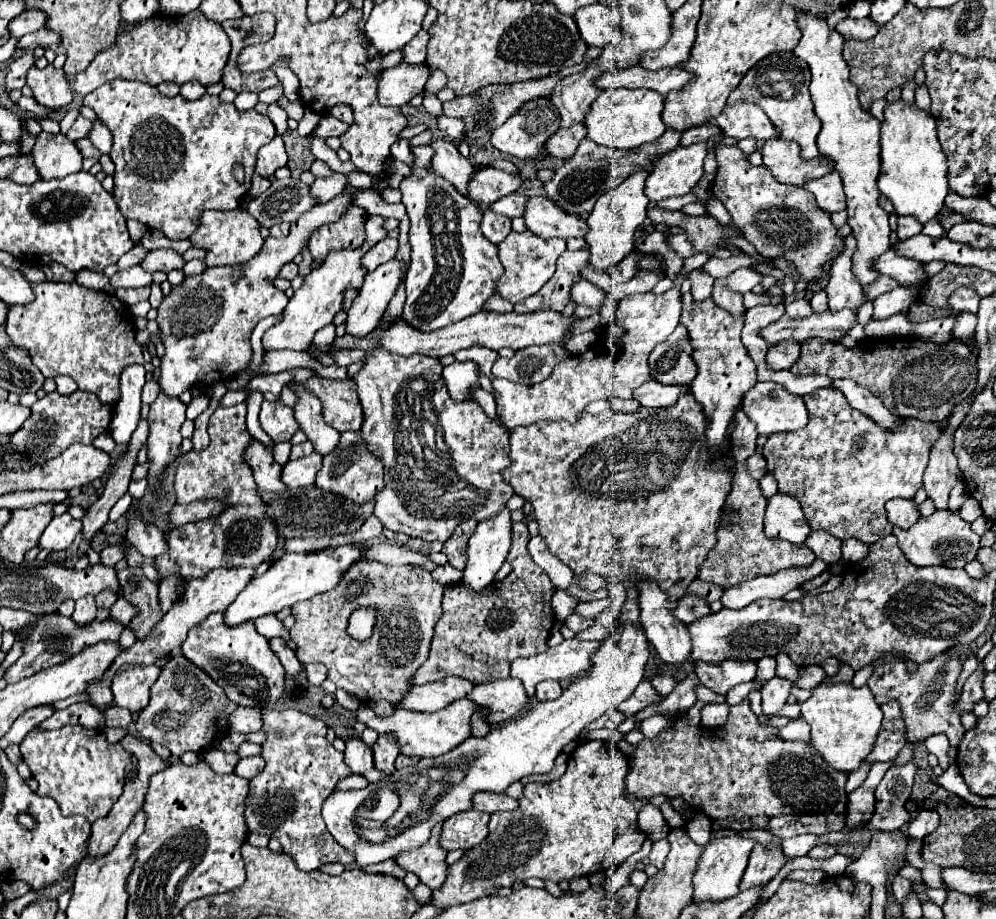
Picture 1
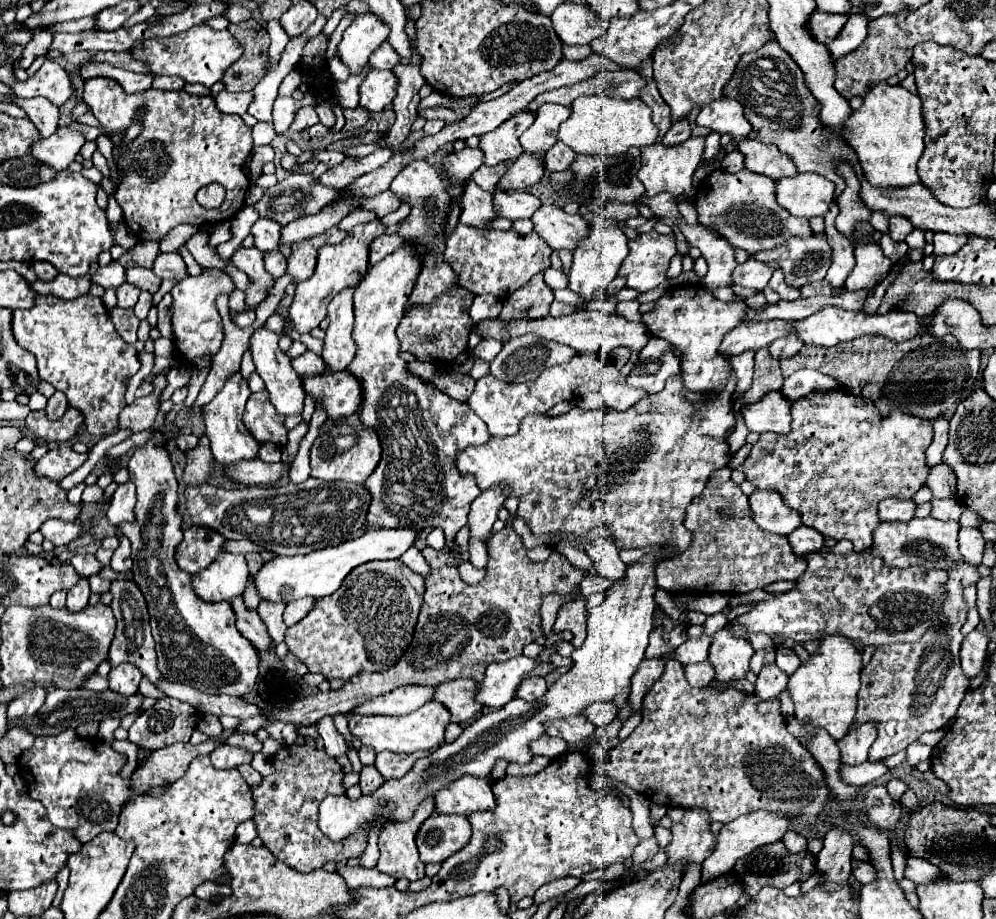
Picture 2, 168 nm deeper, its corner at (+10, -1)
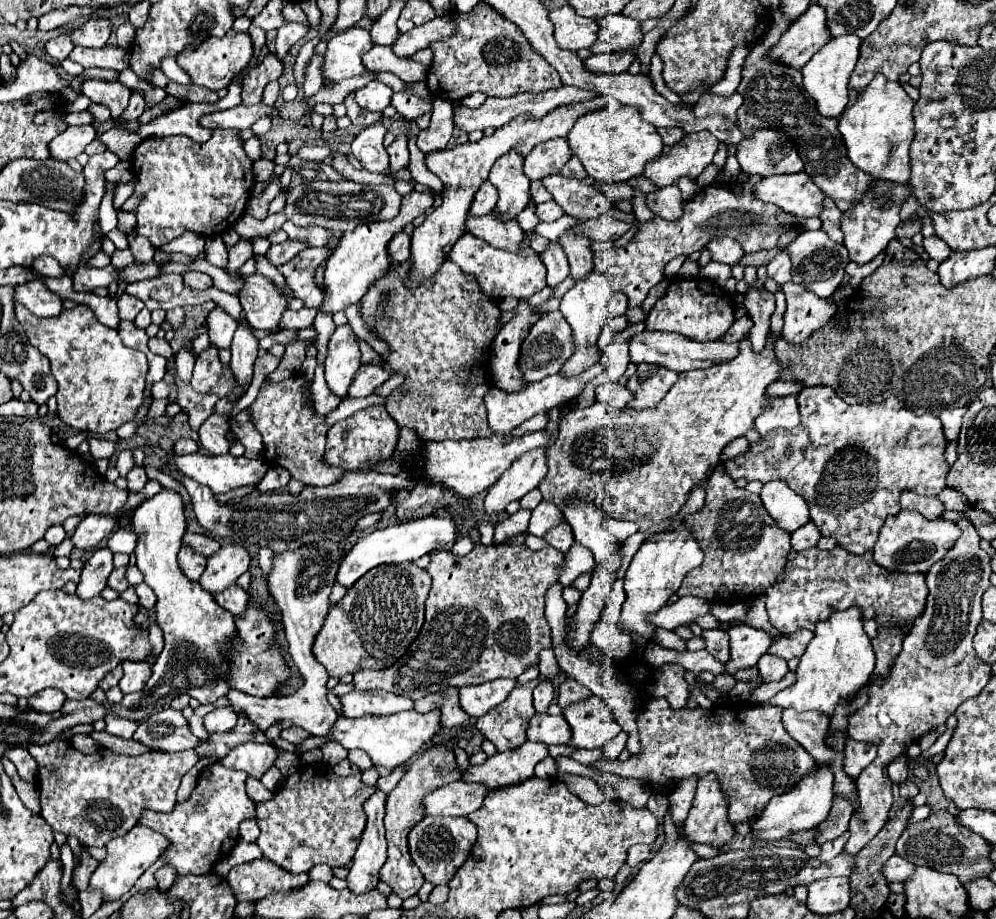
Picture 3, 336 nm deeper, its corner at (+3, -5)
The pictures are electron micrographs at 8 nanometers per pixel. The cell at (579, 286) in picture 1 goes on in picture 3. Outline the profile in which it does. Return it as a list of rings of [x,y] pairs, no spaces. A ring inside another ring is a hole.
[[[559,240],[549,242],[545,252],[541,252],[541,258],[547,268],[547,284],[549,286],[557,286],[559,282],[563,282],[567,278],[569,264],[567,264],[567,256],[565,256],[563,248],[559,246]]]

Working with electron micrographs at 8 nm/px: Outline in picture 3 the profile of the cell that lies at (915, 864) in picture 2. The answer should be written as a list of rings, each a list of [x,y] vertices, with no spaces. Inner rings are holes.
[[[893,854],[883,866],[883,876],[887,878],[887,882],[905,882],[913,870],[915,870],[915,866],[911,862]]]

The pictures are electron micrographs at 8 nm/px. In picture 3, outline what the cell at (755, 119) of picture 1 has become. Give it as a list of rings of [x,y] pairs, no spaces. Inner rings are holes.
[[[703,94],[701,100],[693,106],[693,114],[697,118],[703,118],[707,114],[721,114],[725,118],[737,120],[735,112],[743,104],[741,94],[731,94],[731,96],[717,96],[717,94]]]

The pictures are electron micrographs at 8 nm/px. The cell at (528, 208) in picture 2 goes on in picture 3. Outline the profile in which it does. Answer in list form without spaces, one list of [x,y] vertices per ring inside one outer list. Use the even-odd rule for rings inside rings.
[[[545,202],[545,204],[539,204],[537,206],[537,216],[543,220],[543,222],[553,222],[557,218],[563,216],[563,208],[557,204],[557,202]]]

